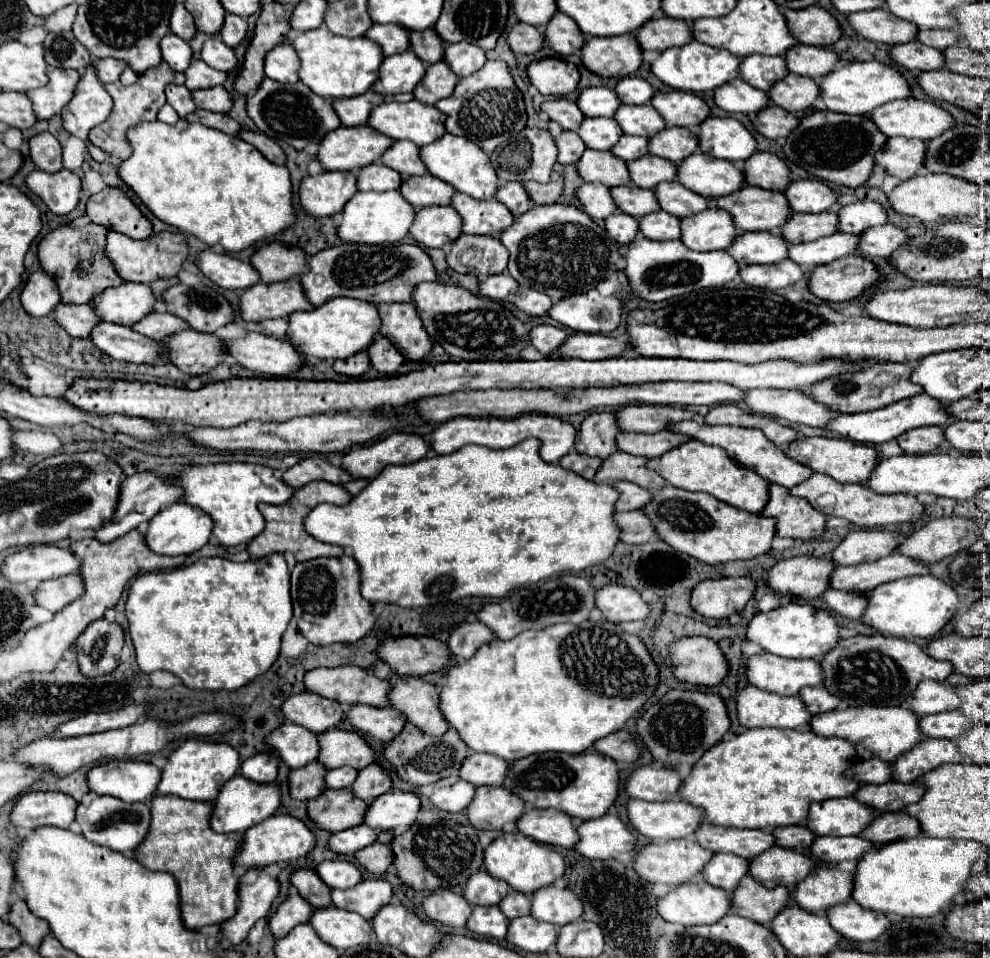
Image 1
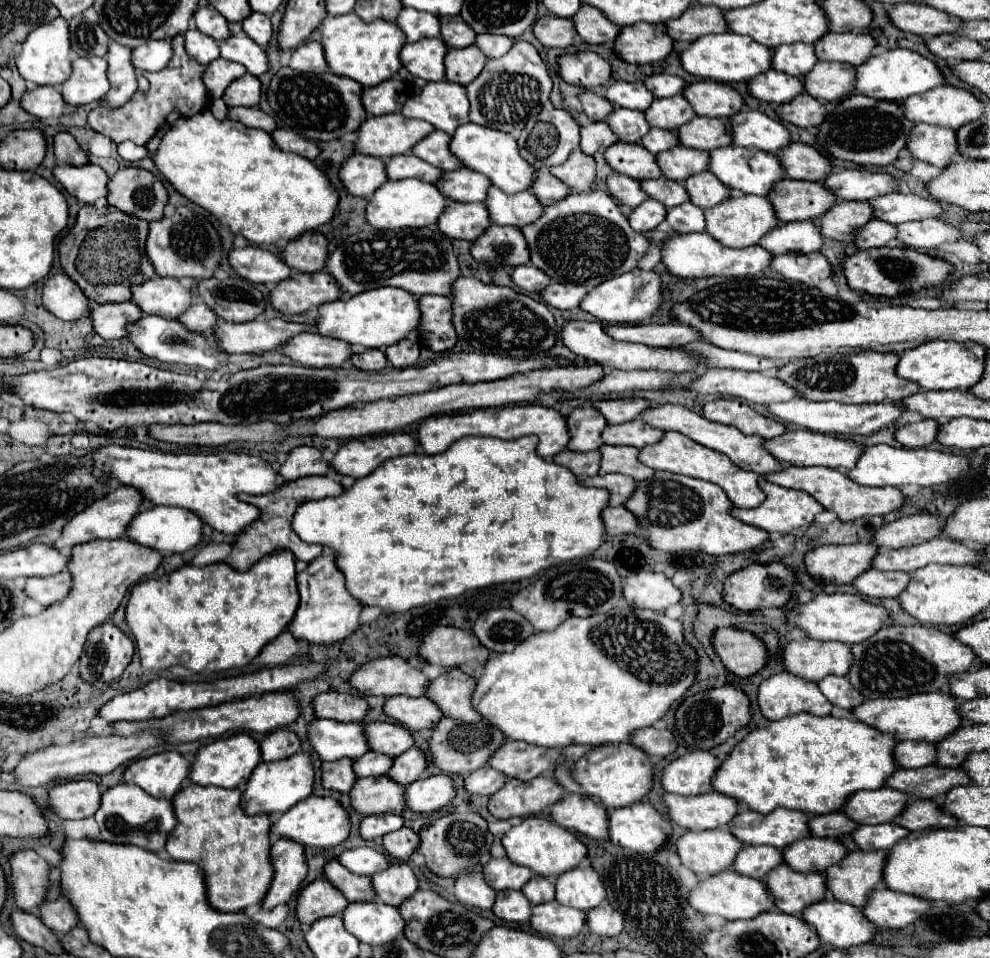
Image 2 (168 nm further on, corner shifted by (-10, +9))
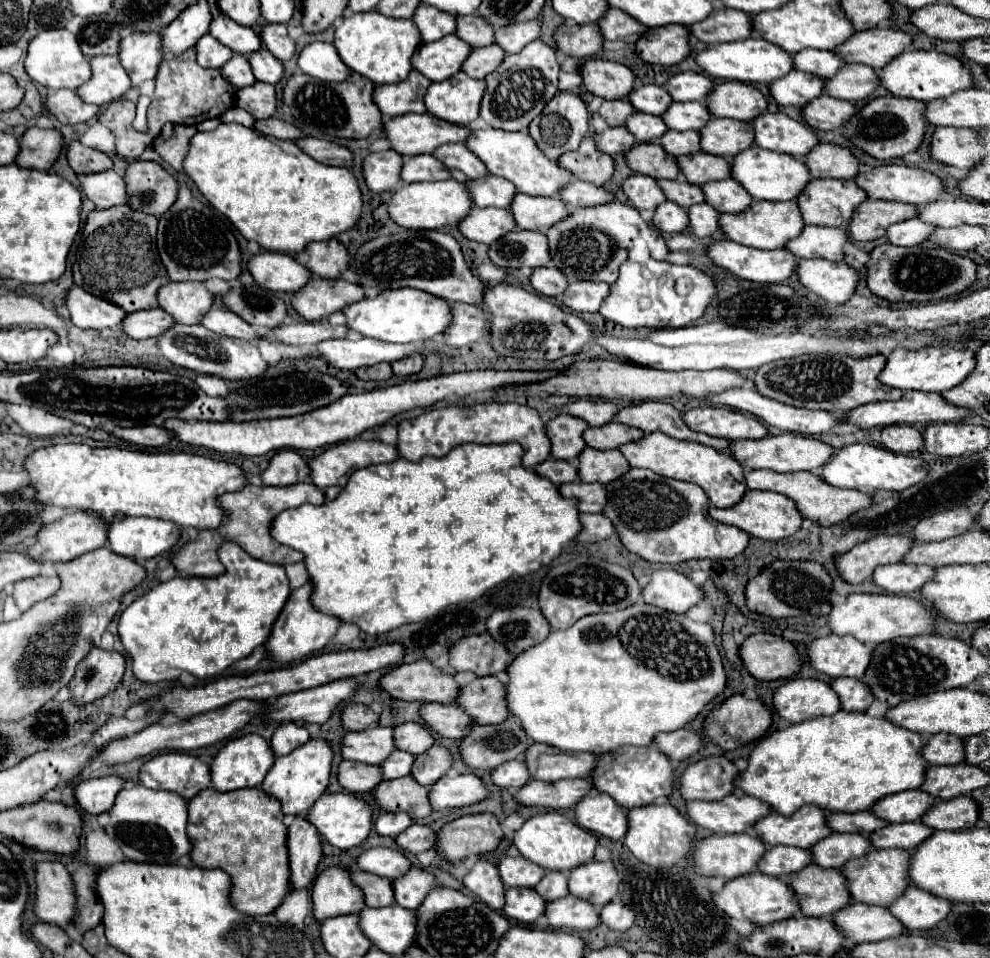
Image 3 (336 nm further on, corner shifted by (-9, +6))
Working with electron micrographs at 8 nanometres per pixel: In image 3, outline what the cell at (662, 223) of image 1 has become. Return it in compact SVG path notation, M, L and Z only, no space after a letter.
M694 204L688 208L688 232L696 238L712 236L718 228L718 212L708 204Z

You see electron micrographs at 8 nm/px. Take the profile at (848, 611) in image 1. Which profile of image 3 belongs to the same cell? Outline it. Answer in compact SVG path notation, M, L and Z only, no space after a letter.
M888 564L878 566L872 574L872 580L886 594L910 594L926 584L934 576L932 566L916 566L916 564Z

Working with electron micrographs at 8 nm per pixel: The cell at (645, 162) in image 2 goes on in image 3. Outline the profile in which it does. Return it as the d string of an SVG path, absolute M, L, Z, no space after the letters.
M636 144L630 152L624 154L624 160L628 164L628 168L636 174L656 174L652 178L668 178L674 180L678 178L678 166L676 166L676 158L666 154L658 144Z

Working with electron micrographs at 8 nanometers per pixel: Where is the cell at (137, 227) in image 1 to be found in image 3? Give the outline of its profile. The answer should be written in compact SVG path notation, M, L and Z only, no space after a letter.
M132 162L124 174L128 206L146 214L164 214L178 196L178 182L156 162Z

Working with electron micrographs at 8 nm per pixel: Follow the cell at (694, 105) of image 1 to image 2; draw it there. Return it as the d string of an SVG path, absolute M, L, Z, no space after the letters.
M717 81L691 83L683 95L699 116L729 117L745 107L745 101L739 91L735 91L727 83Z

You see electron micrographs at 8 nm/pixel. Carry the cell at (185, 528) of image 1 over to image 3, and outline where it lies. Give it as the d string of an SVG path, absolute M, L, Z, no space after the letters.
M124 518L118 522L112 522L112 532L108 530L108 548L122 556L132 556L138 562L144 558L154 558L164 552L172 552L176 542L180 540L180 526L174 522L162 522L160 518Z

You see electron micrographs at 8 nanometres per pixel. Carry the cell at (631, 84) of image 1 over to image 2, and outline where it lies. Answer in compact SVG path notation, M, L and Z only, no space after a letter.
M659 73L659 75L653 75L645 81L645 85L649 87L649 91L655 95L655 97L673 97L673 95L679 95L683 93L683 89L687 87L687 83L677 77L677 75L667 75L667 73Z

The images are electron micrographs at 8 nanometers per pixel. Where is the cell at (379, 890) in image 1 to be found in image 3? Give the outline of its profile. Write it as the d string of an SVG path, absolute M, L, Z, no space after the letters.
M410 868L402 878L392 880L394 900L398 906L416 910L434 884L434 876L420 868Z

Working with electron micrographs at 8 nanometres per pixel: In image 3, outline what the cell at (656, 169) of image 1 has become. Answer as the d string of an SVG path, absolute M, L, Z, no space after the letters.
M706 152L678 156L676 162L686 182L696 184L696 186L702 186L710 180L722 180L730 176L730 164L724 158L712 156Z

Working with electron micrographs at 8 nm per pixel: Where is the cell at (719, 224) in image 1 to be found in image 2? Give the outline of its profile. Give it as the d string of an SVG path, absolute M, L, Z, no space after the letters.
M732 189L731 197L727 203L719 207L711 207L705 211L707 219L707 233L713 235L717 241L721 241L727 247L751 247L757 245L761 237L765 237L769 231L781 225L781 221L775 215L775 209L767 197L759 195L745 195L743 192Z

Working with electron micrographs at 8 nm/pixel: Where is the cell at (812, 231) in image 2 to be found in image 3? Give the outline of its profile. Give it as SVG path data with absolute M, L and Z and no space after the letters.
M804 226L802 234L786 244L786 250L796 258L826 258L836 262L844 256L846 242L848 236L842 228Z

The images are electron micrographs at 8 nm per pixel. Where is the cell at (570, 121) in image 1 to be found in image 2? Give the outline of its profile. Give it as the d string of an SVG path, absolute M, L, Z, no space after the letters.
M585 91L583 95L579 95L581 103L583 103L583 111L589 119L593 121L603 121L609 117L609 113L613 111L613 105L611 101L607 101L605 97L601 95L595 95L593 91Z

